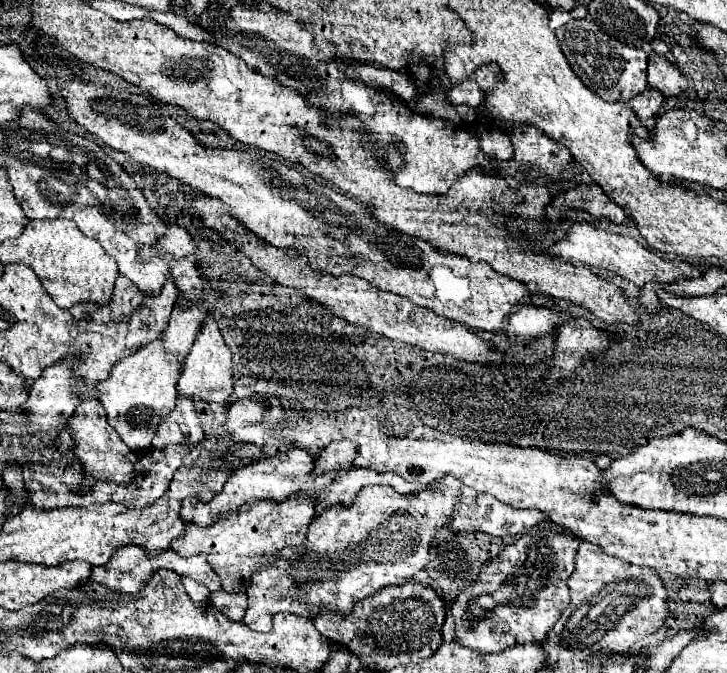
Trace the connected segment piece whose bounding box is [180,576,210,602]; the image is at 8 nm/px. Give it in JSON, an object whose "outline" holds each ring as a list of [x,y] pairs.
{"outline":[[[180,576],[180,580],[182,580],[184,590],[186,590],[186,594],[190,596],[190,600],[194,600],[194,602],[206,602],[206,600],[208,600],[210,590],[208,590],[206,586],[202,586],[202,584],[186,578],[186,576]]]}

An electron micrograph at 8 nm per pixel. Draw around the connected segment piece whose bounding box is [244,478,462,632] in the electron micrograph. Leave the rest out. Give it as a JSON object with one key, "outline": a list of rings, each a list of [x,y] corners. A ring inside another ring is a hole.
{"outline":[[[444,478],[442,482],[436,484],[436,490],[424,490],[424,492],[418,492],[418,494],[406,494],[406,496],[396,494],[396,492],[394,492],[392,488],[388,488],[388,486],[368,486],[368,488],[360,490],[360,494],[356,496],[356,500],[354,500],[352,506],[348,506],[348,508],[342,508],[342,506],[332,506],[332,508],[328,508],[322,516],[314,518],[314,522],[310,524],[304,546],[300,546],[300,548],[296,548],[296,550],[292,552],[292,558],[290,558],[290,562],[292,562],[292,564],[290,564],[290,570],[282,570],[282,554],[280,554],[280,558],[274,562],[272,568],[260,570],[260,572],[254,574],[254,578],[250,580],[250,588],[246,590],[246,594],[248,594],[248,610],[246,610],[246,616],[244,616],[244,624],[246,624],[248,628],[256,630],[256,632],[270,632],[270,630],[272,630],[272,616],[278,614],[278,612],[292,612],[292,614],[306,616],[306,618],[314,620],[318,614],[322,614],[322,608],[326,608],[326,610],[330,610],[330,612],[334,612],[334,614],[348,616],[358,600],[368,598],[368,596],[374,596],[378,590],[382,590],[382,588],[386,588],[386,586],[394,586],[394,582],[396,582],[396,584],[402,584],[402,582],[412,580],[412,576],[414,576],[416,572],[420,572],[420,570],[428,564],[428,548],[430,548],[430,542],[432,542],[436,530],[440,530],[440,528],[448,522],[450,514],[454,512],[454,506],[456,506],[456,502],[458,502],[460,488],[462,488],[462,484],[460,484],[458,480],[454,480],[454,478]],[[396,544],[404,544],[404,546],[406,546],[402,558],[398,558],[398,556],[400,556],[400,550],[398,550],[400,546],[396,546]],[[326,570],[336,570],[336,572],[334,572],[334,576],[328,578],[328,576],[326,576]]]}

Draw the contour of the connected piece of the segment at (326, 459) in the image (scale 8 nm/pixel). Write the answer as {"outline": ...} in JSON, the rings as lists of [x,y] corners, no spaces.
{"outline":[[[340,440],[340,442],[332,442],[330,446],[326,446],[320,456],[316,460],[316,472],[324,474],[330,470],[348,470],[352,468],[352,460],[354,460],[354,442],[350,440]]]}

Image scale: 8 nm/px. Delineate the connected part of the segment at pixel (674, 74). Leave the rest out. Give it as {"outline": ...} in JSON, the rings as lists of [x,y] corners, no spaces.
{"outline":[[[650,52],[648,86],[660,90],[664,96],[682,96],[688,90],[688,80],[666,56]]]}

